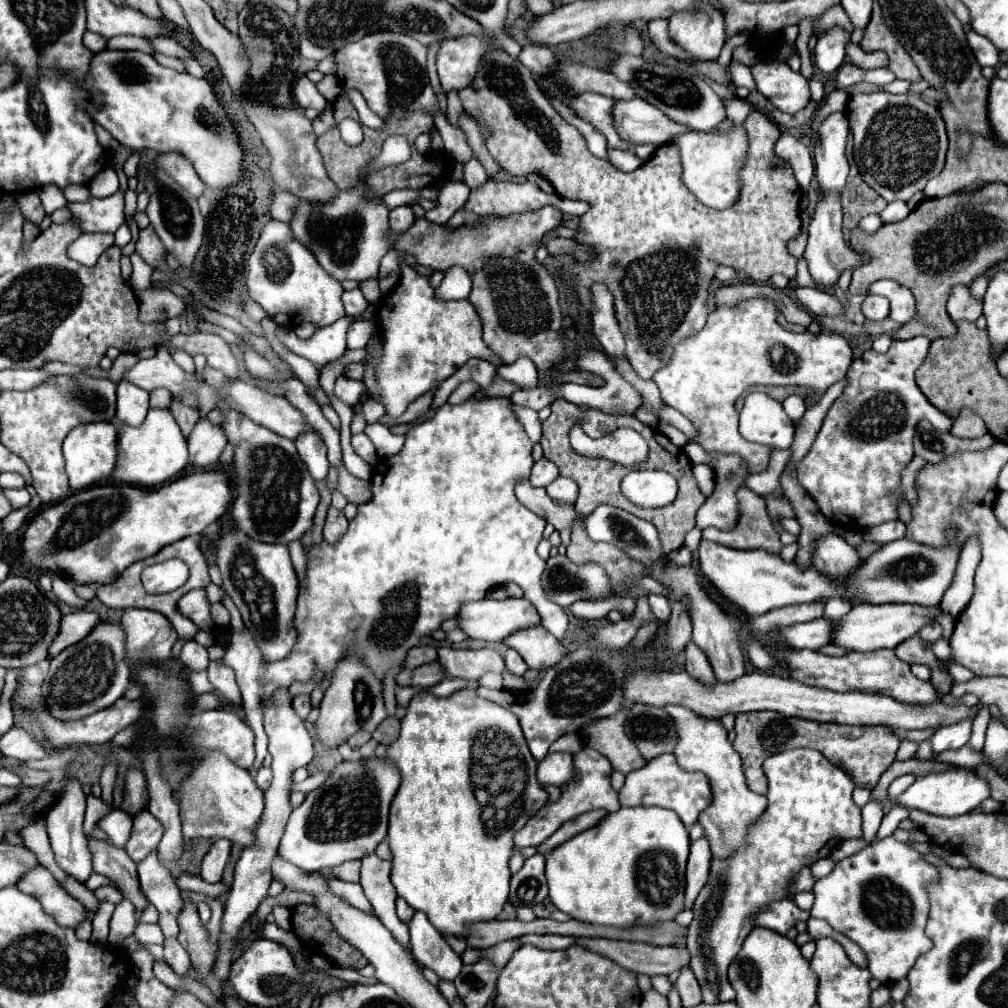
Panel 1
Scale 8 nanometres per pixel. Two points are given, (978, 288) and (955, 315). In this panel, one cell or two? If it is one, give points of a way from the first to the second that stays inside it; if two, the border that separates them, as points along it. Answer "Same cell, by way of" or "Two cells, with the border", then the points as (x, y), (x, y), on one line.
Two cells, with the border (969, 286), (970, 295), (974, 299), (982, 301)

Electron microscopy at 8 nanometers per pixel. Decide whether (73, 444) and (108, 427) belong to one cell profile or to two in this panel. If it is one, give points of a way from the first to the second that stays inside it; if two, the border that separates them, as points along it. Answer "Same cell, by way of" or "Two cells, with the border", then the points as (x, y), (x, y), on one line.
Same cell, by way of (91, 437)

